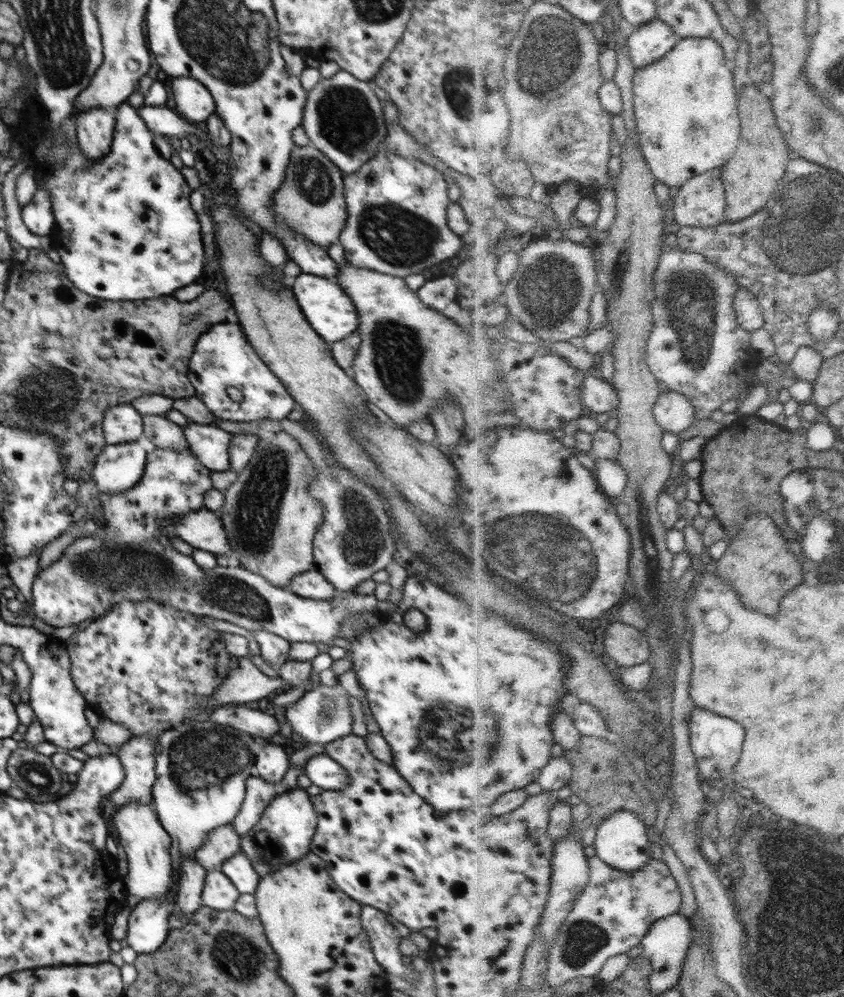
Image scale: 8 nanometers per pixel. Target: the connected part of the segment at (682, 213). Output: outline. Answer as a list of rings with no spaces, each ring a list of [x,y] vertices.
[[[723,168],[697,176],[681,187],[678,196],[674,199],[673,212],[679,225],[692,227],[715,227],[729,221],[726,210],[728,208],[727,188],[723,179]]]

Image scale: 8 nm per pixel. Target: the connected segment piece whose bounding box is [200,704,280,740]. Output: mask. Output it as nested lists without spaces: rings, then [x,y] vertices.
[[[243,704],[218,706],[200,718],[235,728],[251,739],[260,737],[266,740],[280,734],[280,723],[274,716]]]

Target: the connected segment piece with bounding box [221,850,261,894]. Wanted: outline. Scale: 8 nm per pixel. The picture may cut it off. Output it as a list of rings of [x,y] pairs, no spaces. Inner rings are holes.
[[[242,850],[224,862],[221,872],[232,881],[240,894],[254,894],[261,878],[253,870],[248,855]]]

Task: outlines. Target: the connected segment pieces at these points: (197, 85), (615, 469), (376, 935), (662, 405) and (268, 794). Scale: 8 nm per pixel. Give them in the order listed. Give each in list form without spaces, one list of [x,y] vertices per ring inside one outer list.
[[[176,78],[172,84],[172,92],[176,109],[183,114],[184,119],[202,122],[215,113],[213,96],[201,82],[192,78]]]
[[[597,459],[596,471],[601,488],[604,488],[608,496],[622,500],[629,485],[629,472],[619,459]]]
[[[362,905],[360,920],[362,920],[362,928],[368,934],[376,962],[381,964],[388,974],[411,981],[411,974],[414,972],[418,978],[417,971],[412,967],[408,968],[402,962],[399,927],[388,921],[386,913],[373,906]]]
[[[668,391],[655,408],[656,418],[664,430],[682,434],[699,419],[696,407],[682,392]]]
[[[254,773],[245,783],[245,800],[233,820],[234,830],[242,839],[248,837],[248,833],[262,818],[266,806],[281,790],[278,784],[270,784]]]

